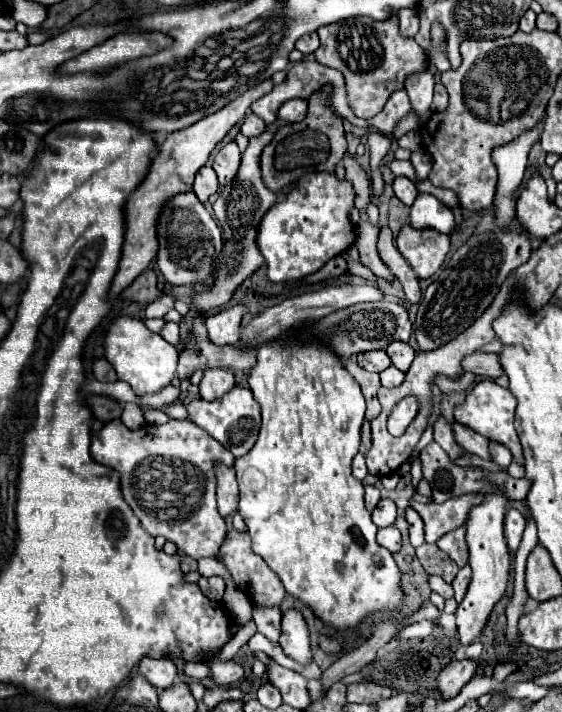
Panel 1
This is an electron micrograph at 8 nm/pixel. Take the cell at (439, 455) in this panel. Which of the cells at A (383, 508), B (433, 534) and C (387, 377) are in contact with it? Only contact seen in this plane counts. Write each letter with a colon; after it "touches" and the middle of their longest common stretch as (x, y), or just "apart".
A: apart
B: touches (455, 496)
C: apart

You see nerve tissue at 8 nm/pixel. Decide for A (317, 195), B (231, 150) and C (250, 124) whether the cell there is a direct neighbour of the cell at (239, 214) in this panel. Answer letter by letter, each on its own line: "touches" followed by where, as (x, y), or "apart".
A: touches (256, 234)
B: touches (237, 172)
C: touches (259, 134)

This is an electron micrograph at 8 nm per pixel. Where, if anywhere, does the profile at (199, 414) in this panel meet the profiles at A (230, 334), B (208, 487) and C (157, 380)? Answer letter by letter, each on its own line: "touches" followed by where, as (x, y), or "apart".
A: apart
B: touches (213, 437)
C: apart

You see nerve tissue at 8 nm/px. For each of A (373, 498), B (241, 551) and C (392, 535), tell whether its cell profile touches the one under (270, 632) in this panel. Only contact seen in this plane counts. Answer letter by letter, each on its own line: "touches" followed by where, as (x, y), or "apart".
A: apart
B: touches (265, 606)
C: apart

